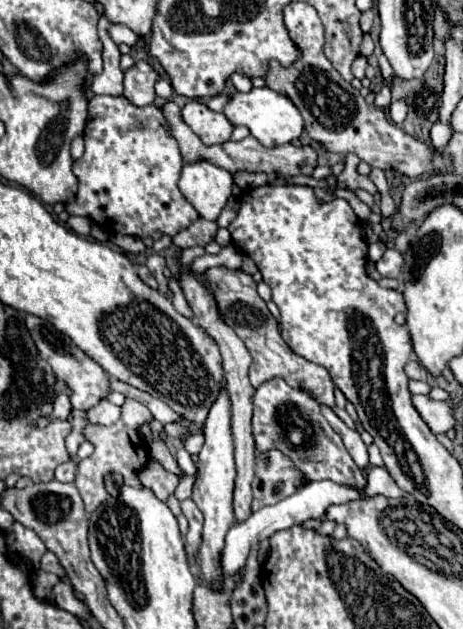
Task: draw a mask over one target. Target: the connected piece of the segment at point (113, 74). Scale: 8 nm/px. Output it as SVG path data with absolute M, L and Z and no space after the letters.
M105 17L99 19L99 37L103 41L103 73L93 79L93 93L103 95L123 95L123 71L119 69L121 53L109 35L109 21Z

